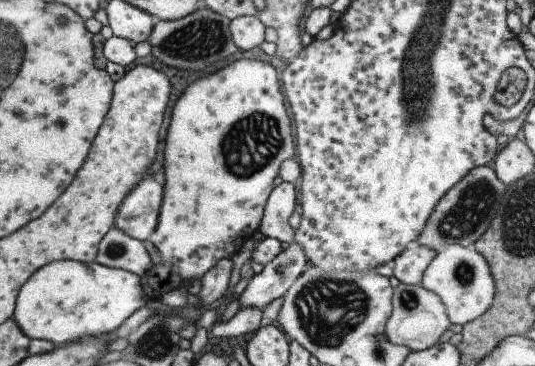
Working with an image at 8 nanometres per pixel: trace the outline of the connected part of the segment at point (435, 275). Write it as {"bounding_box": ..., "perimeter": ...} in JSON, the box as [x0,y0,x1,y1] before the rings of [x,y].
{"bounding_box":[420,246,494,326],"perimeter":[[[443,246],[428,263],[420,285],[438,295],[451,324],[458,323],[462,326],[484,314],[494,297],[494,281],[488,263],[472,246]]]}

